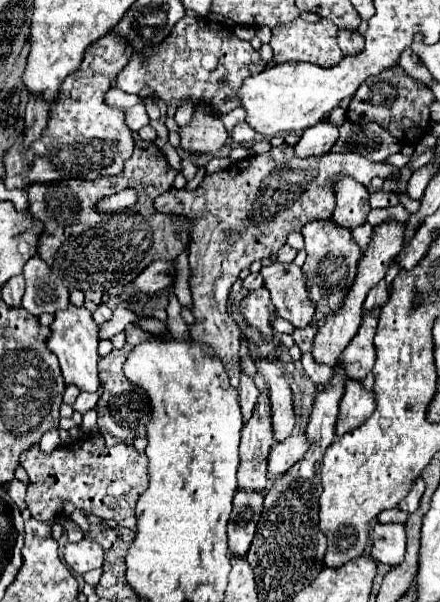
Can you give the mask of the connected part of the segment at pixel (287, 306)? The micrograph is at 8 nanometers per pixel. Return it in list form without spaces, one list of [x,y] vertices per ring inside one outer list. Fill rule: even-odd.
[[[271,264],[265,266],[261,274],[277,314],[295,328],[309,326],[317,306],[309,300],[307,278],[301,268],[297,264]]]

